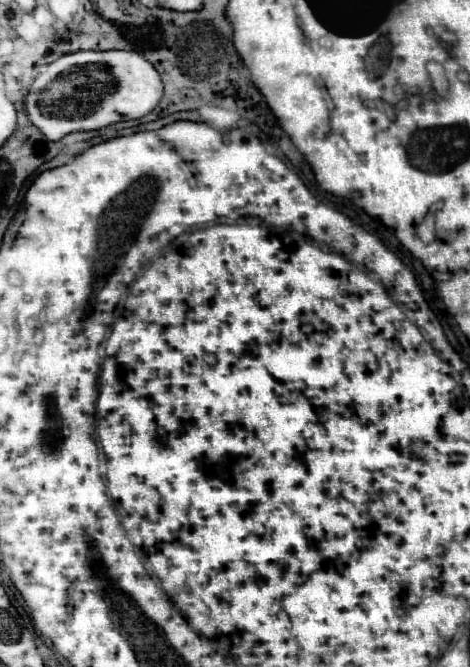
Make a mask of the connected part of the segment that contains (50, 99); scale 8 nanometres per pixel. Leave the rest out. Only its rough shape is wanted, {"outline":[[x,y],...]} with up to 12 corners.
{"outline":[[75,51],[25,99],[51,141],[151,113],[161,77],[137,51]]}

